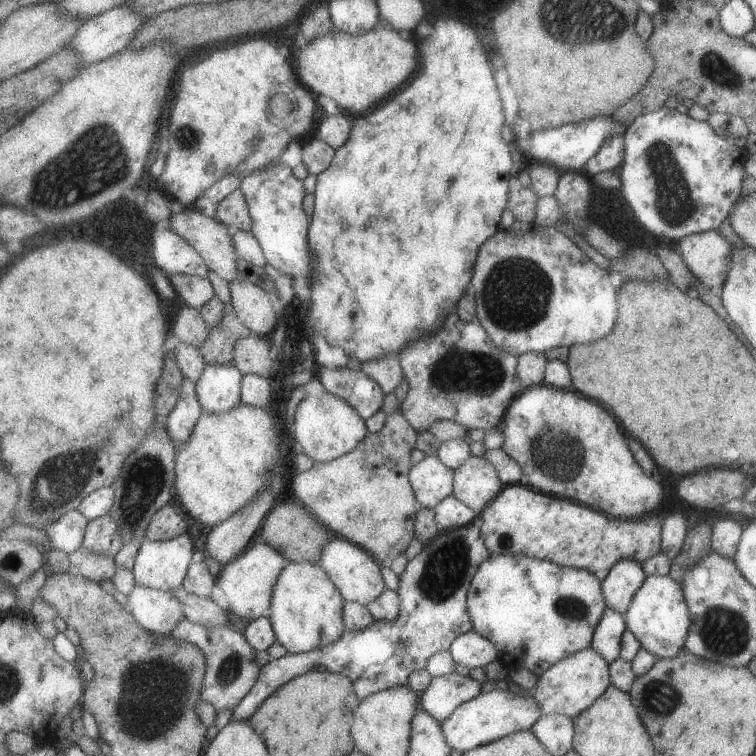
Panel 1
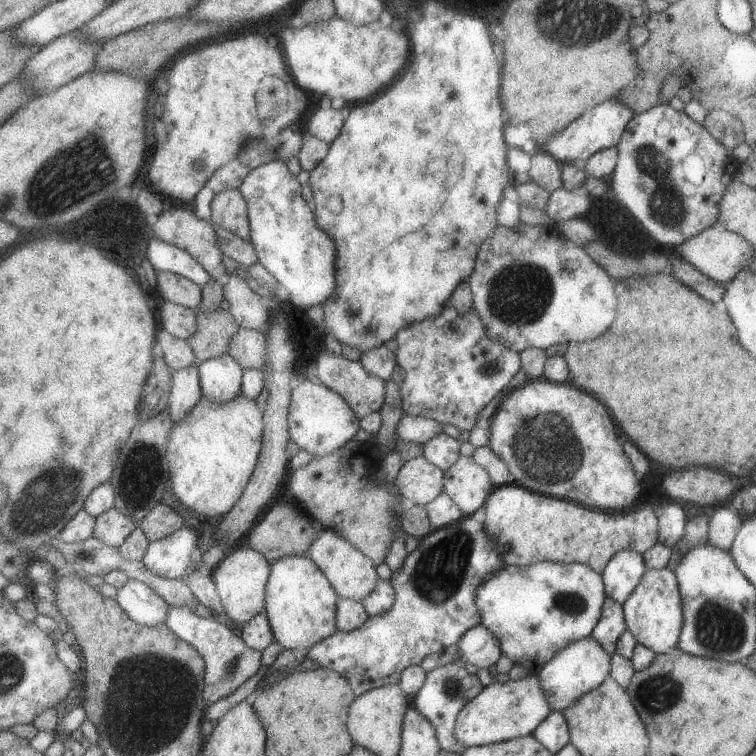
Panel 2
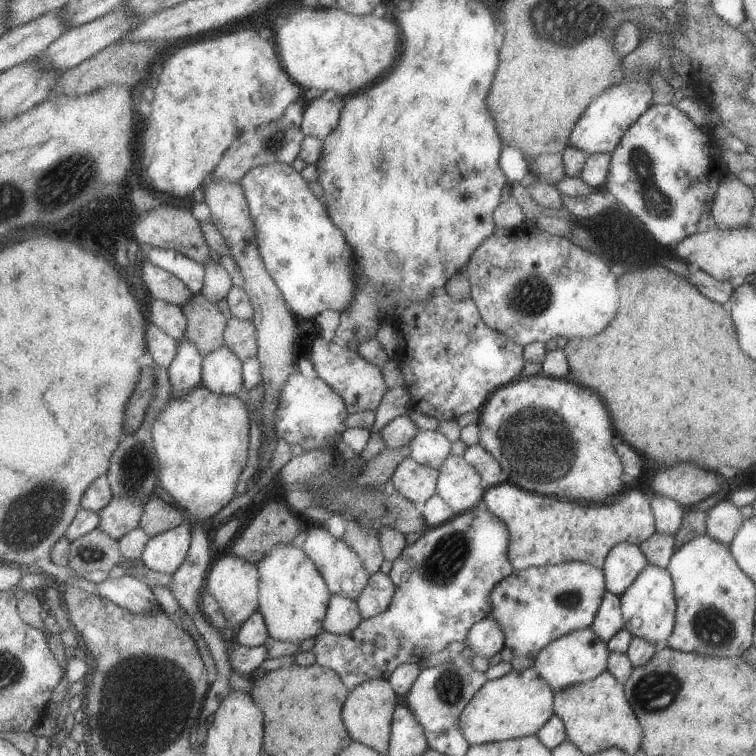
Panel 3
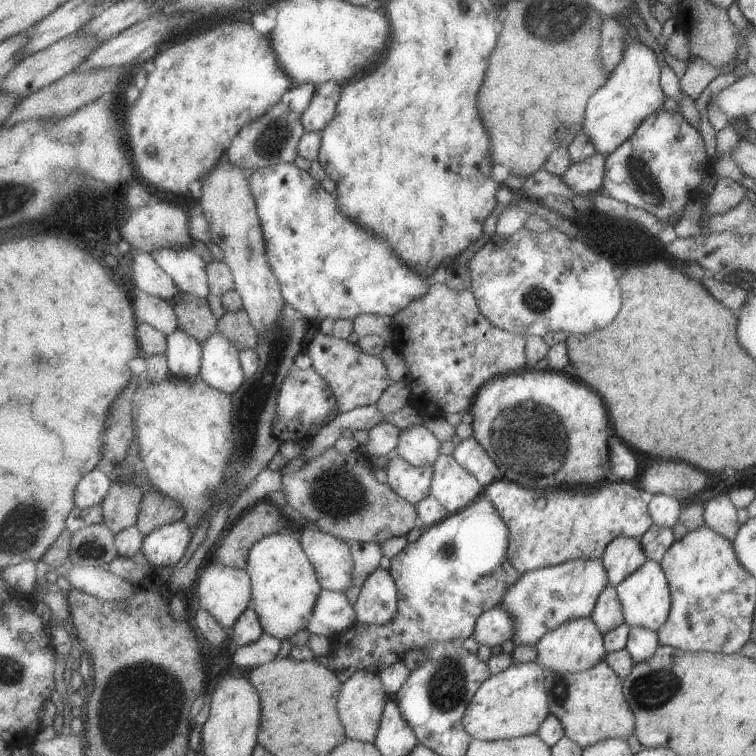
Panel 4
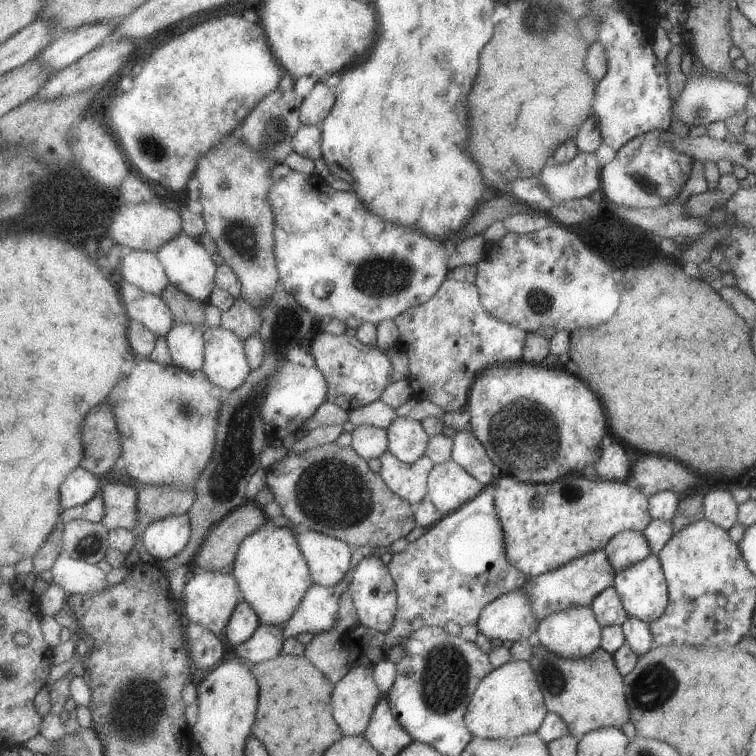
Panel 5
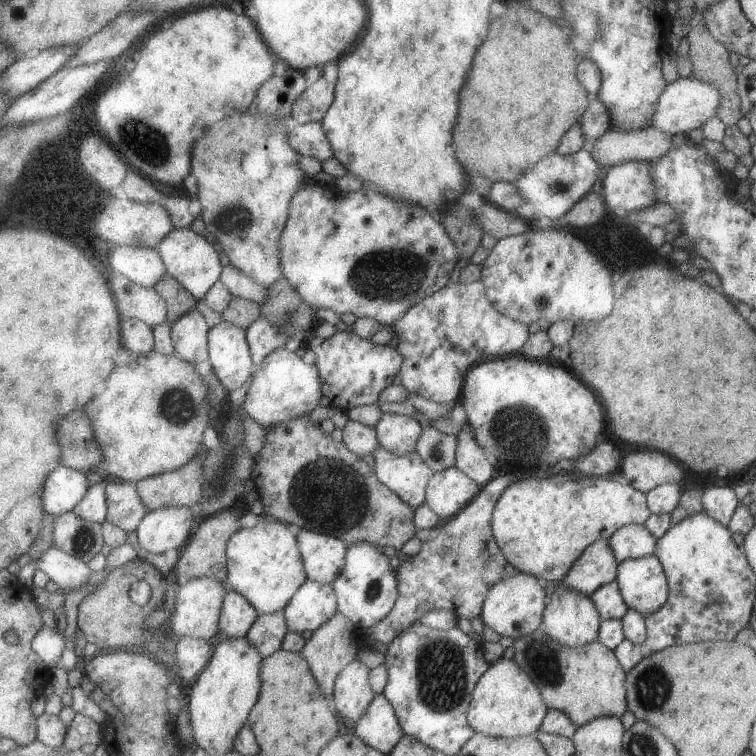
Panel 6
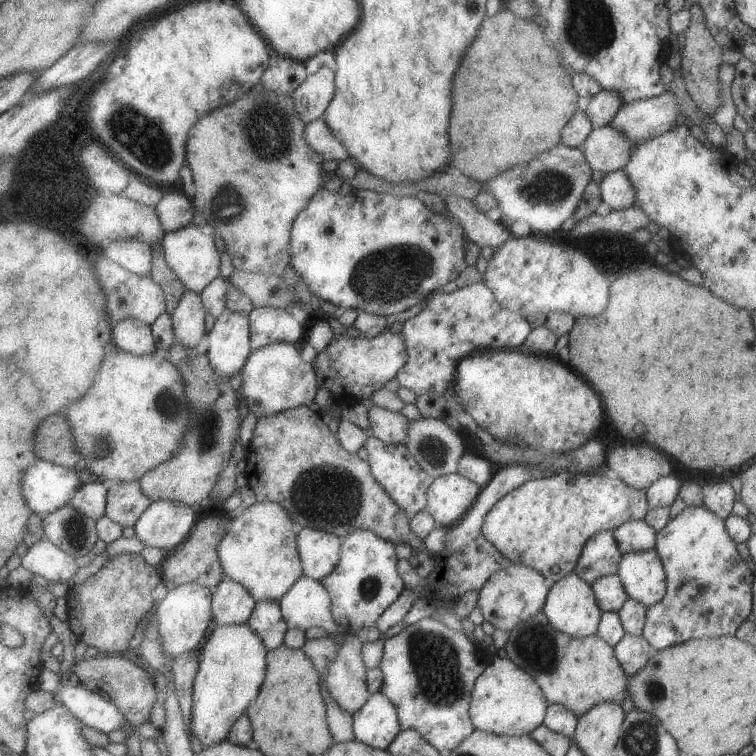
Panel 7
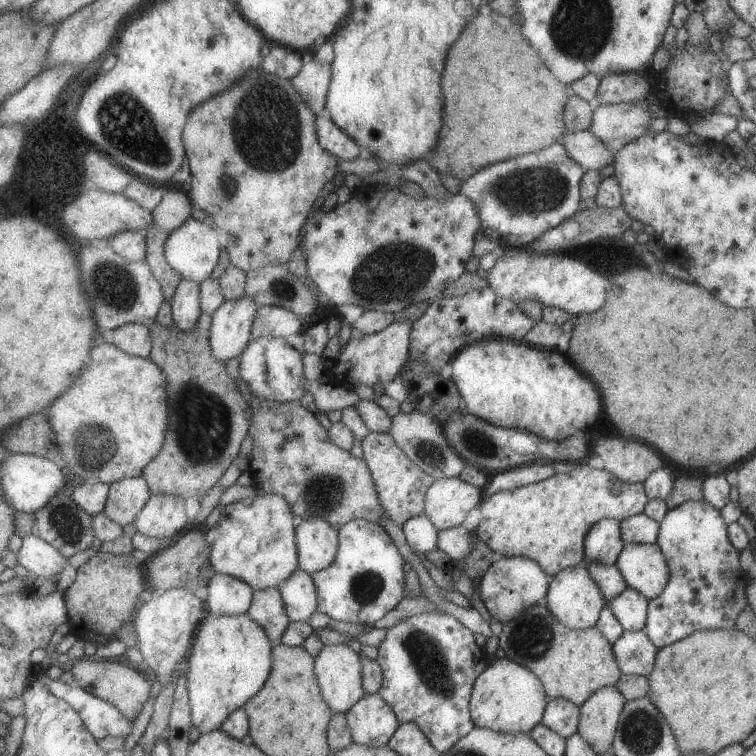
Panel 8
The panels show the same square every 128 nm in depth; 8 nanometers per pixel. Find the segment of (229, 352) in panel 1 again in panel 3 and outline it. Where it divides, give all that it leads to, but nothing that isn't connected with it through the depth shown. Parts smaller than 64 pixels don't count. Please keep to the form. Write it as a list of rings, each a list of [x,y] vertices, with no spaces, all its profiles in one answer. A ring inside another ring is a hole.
[[[199,293],[182,308],[189,322],[186,339],[195,344],[204,357],[226,344],[225,330],[229,326],[229,318],[225,318],[217,303]]]

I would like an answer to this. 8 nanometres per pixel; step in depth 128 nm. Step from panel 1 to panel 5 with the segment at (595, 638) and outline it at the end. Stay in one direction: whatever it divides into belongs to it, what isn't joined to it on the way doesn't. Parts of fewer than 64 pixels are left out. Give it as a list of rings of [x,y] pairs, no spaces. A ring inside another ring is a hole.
[[[613,587],[606,588],[597,594],[591,601],[590,609],[601,627],[621,626],[628,617]]]

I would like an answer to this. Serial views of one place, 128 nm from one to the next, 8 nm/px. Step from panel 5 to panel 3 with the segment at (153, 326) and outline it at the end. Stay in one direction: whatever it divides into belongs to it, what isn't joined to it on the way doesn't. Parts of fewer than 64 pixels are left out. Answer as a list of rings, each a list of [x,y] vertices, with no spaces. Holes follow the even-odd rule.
[[[153,299],[151,301],[149,320],[179,341],[186,338],[189,322],[183,308],[179,305],[161,299]]]

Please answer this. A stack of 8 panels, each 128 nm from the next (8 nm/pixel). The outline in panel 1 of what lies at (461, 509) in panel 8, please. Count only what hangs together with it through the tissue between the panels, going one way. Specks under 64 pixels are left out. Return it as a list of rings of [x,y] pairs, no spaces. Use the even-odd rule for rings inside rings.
[[[471,455],[469,459],[463,463],[459,470],[455,471],[455,496],[471,508],[475,513],[479,514],[483,511],[487,504],[491,502],[502,491],[504,485],[499,480],[498,473],[495,472],[494,465],[489,464],[483,457]]]

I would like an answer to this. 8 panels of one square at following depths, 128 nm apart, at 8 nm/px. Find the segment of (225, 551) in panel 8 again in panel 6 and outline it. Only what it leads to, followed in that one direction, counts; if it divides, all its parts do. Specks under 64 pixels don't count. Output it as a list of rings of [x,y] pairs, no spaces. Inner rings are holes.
[[[261,514],[261,520],[252,528],[243,528],[234,534],[227,547],[228,583],[233,590],[243,594],[259,614],[285,612],[293,596],[307,582],[306,564],[297,535],[287,523],[269,520]]]

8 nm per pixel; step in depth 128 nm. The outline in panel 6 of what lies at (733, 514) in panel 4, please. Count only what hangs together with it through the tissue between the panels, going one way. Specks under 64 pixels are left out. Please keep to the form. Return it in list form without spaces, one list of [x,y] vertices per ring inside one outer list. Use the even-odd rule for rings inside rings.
[[[710,487],[702,490],[703,512],[723,526],[729,524],[739,500],[730,487]]]

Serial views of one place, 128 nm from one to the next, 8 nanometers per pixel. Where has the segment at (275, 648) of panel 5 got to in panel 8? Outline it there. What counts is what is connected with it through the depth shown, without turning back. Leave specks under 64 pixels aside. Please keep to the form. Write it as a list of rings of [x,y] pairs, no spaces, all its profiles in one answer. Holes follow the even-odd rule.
[[[280,589],[255,590],[253,606],[248,613],[255,622],[265,628],[274,647],[282,643],[283,635],[290,627],[292,620],[287,614],[287,607]]]

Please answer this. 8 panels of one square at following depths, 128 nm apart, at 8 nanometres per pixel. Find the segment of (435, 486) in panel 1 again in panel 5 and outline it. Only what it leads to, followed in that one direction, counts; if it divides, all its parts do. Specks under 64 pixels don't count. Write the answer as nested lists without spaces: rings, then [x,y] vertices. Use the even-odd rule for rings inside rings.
[[[389,451],[380,458],[380,464],[383,480],[407,502],[418,506],[428,498],[428,478],[435,464],[427,455],[411,464]]]

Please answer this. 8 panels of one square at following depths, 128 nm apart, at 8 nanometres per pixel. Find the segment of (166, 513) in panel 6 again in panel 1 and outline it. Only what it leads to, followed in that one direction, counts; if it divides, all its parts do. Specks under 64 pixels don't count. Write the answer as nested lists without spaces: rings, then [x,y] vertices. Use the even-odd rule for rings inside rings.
[[[183,533],[177,538],[168,541],[145,540],[137,555],[134,570],[135,584],[147,588],[159,589],[162,591],[175,592],[177,588],[184,586],[188,575],[188,568],[195,554],[195,544],[189,534]]]

